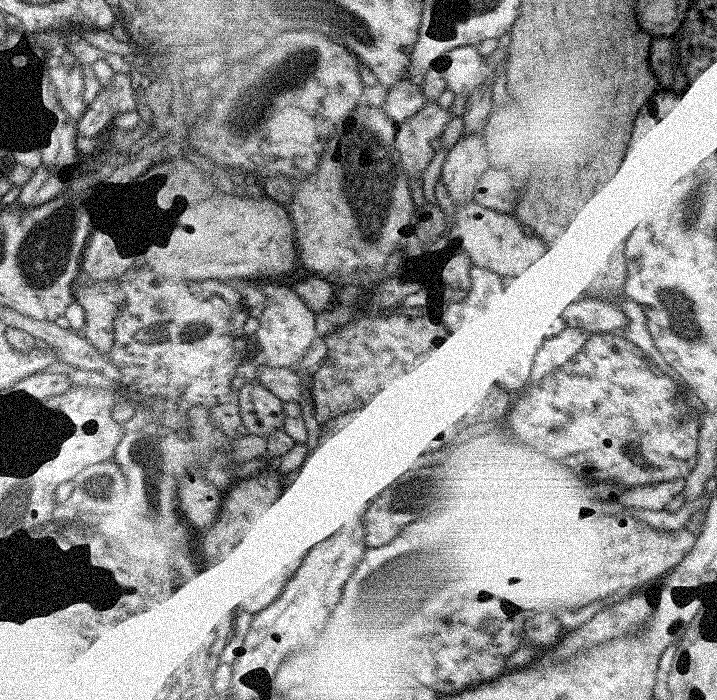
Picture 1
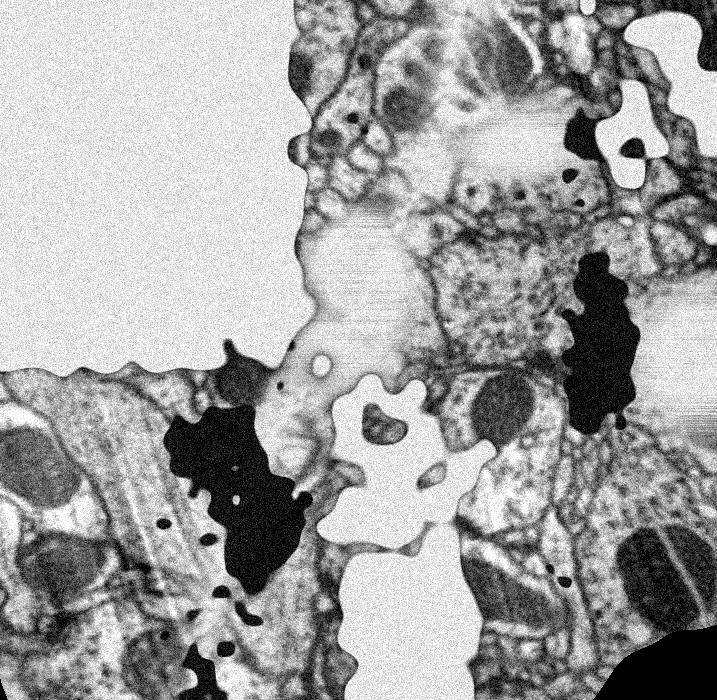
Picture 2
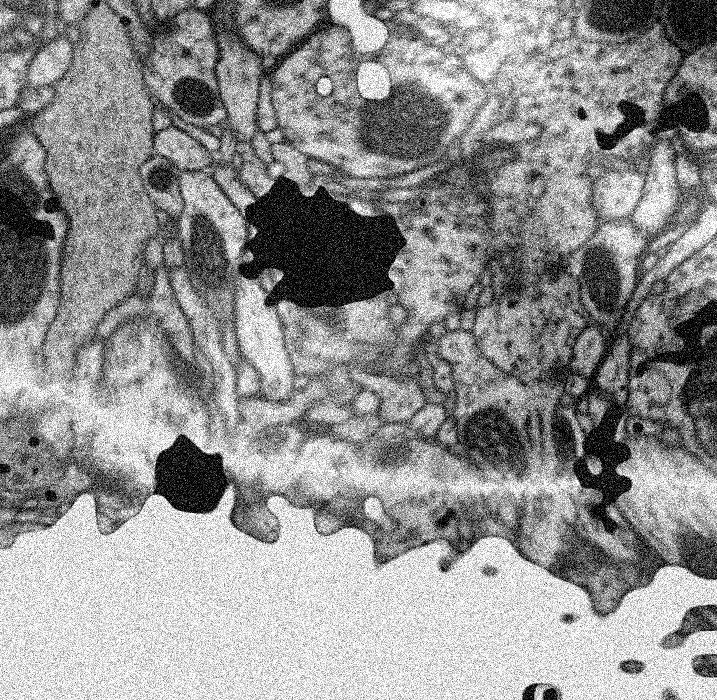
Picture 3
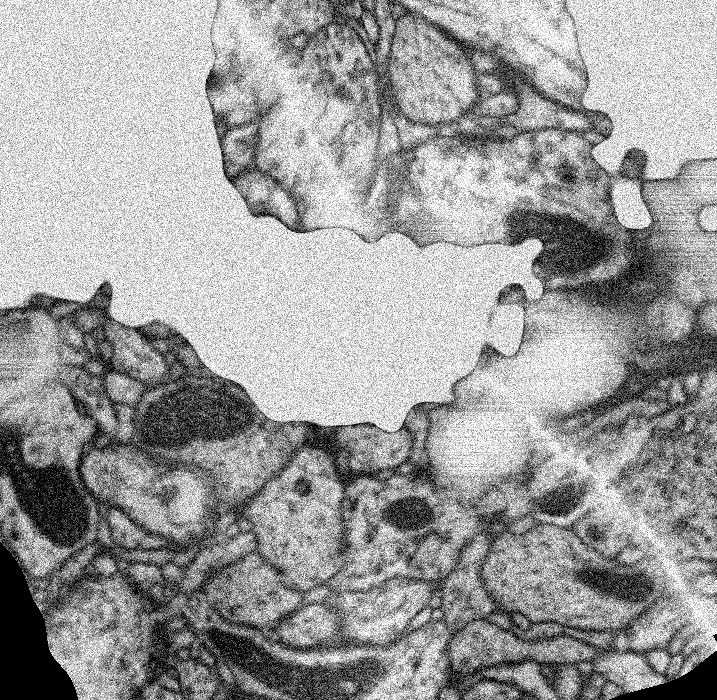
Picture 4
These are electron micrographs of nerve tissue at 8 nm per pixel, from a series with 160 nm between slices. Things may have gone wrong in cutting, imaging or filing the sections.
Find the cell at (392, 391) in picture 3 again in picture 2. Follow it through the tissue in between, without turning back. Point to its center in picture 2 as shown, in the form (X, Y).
(346, 181)

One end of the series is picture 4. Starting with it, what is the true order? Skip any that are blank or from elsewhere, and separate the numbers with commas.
4, 1, 3, 2

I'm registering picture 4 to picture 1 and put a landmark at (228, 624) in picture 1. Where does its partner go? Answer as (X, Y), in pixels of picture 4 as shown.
(653, 392)

